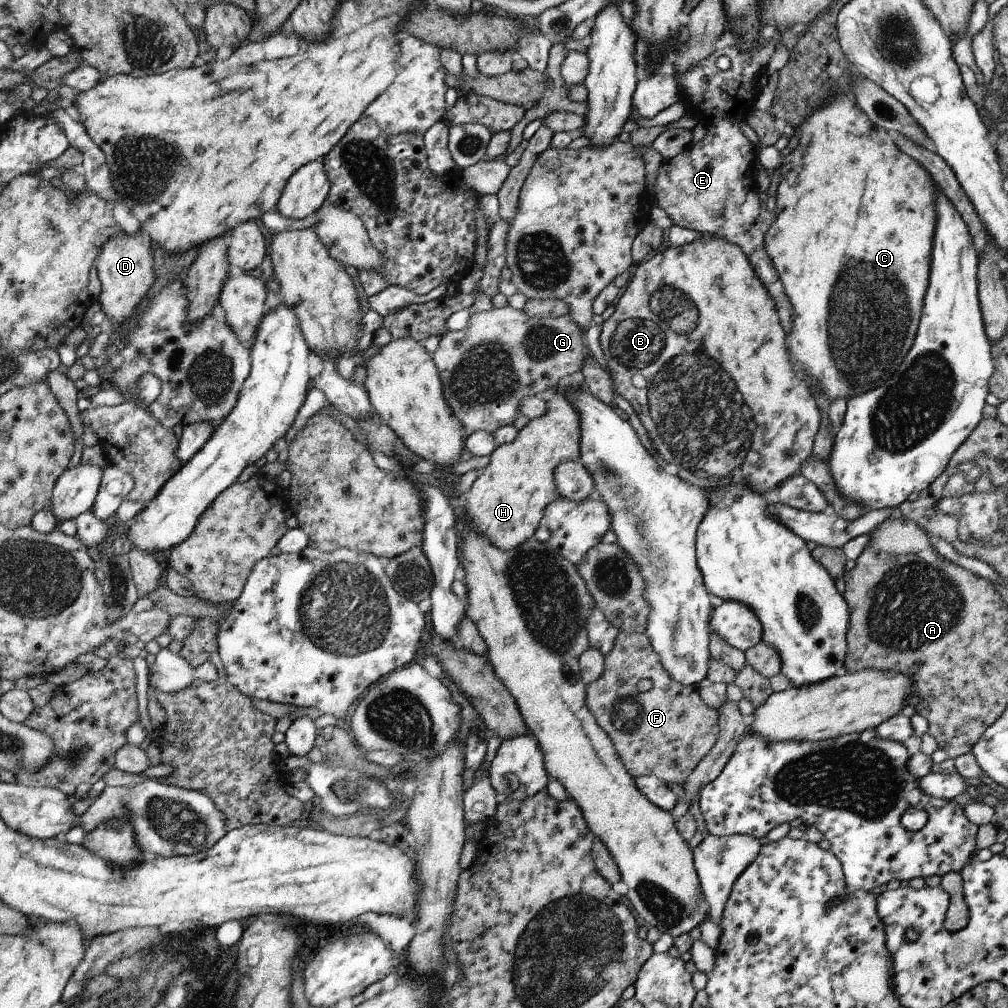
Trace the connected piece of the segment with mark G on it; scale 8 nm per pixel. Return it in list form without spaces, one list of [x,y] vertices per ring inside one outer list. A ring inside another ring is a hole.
[[[510,305],[476,312],[470,316],[468,325],[463,329],[446,331],[431,355],[442,380],[442,394],[454,416],[462,422],[464,439],[476,431],[495,433],[502,426],[512,425],[521,413],[519,405],[524,398],[534,397],[550,386],[557,386],[562,376],[581,370],[582,364],[591,354],[584,344],[584,335],[568,315],[532,318]]]

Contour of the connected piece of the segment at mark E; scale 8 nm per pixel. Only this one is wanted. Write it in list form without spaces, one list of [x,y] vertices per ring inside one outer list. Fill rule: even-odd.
[[[772,39],[760,40],[746,52],[736,45],[728,46],[714,50],[706,60],[682,76],[675,76],[679,86],[679,102],[706,126],[706,135],[672,160],[662,161],[656,174],[653,194],[673,224],[696,230],[704,236],[717,235],[742,249],[756,276],[776,302],[784,332],[790,334],[794,308],[786,296],[772,259],[766,254],[764,244],[764,234],[774,224],[777,216],[776,212],[768,212],[760,202],[758,194],[763,184],[757,183],[752,174],[756,158],[755,146],[744,136],[738,125],[738,120],[745,120],[746,112],[754,107],[754,100],[762,88],[756,78],[767,68],[774,51],[775,42]],[[720,56],[729,58],[731,66],[727,70],[720,70],[716,65]]]

